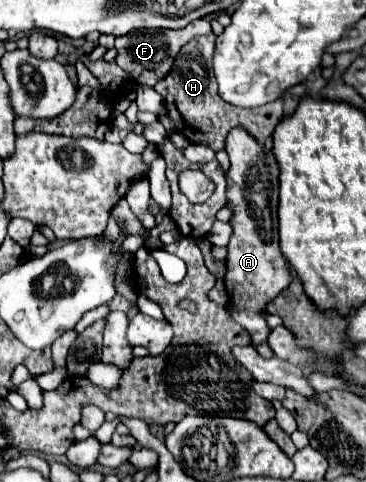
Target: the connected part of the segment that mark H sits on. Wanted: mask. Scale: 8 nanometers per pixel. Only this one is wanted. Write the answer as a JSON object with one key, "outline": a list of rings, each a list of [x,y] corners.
{"outline":[[[210,34],[206,38],[196,38],[188,42],[180,50],[178,58],[174,60],[172,72],[164,80],[160,80],[154,90],[162,94],[166,102],[166,112],[174,124],[174,130],[186,136],[192,144],[206,144],[214,152],[220,152],[224,150],[226,134],[232,128],[246,128],[246,132],[250,132],[250,136],[254,136],[258,144],[264,144],[284,114],[284,98],[278,98],[272,104],[264,104],[258,108],[238,108],[238,106],[224,102],[218,96],[216,78],[212,72],[214,40],[216,36]]]}

